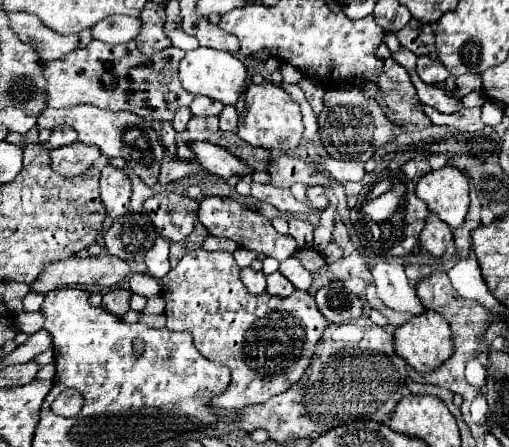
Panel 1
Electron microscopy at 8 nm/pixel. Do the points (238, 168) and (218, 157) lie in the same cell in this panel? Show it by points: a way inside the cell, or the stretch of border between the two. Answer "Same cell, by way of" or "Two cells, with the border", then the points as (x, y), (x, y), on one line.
Same cell, by way of (226, 164)

